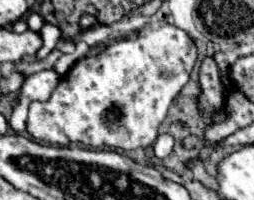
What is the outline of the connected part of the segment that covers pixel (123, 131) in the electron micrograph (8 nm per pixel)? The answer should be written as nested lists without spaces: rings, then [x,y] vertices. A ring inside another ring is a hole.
[[[155,26],[147,28],[127,40],[117,40],[109,44],[95,56],[81,58],[69,74],[65,74],[45,102],[31,102],[29,104],[29,118],[27,118],[27,132],[39,140],[49,142],[53,146],[87,146],[87,148],[113,148],[113,150],[135,150],[147,148],[155,142],[159,134],[159,126],[167,116],[167,108],[171,106],[173,98],[179,90],[189,82],[189,74],[197,60],[197,46],[193,38],[171,26]]]

